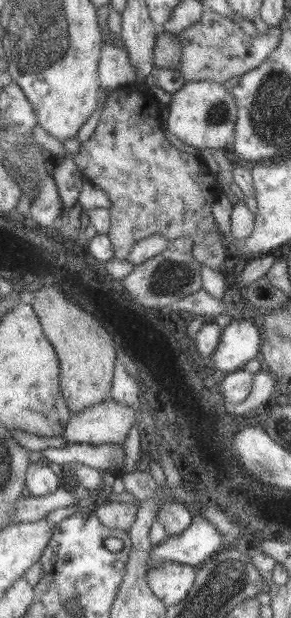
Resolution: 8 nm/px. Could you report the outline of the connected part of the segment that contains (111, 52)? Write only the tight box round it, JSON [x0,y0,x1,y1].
[98,43,137,91]

